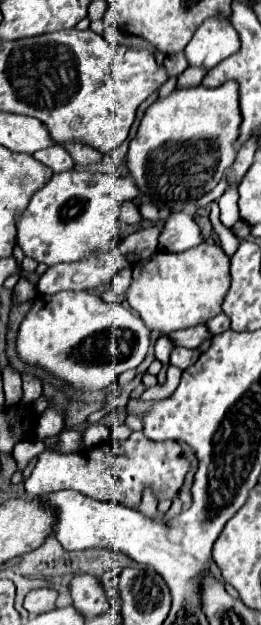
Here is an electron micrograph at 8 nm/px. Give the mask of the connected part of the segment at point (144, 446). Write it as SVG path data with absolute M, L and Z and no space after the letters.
M138 430L132 432L132 436L120 442L120 446L116 448L112 448L110 444L100 444L94 446L92 450L80 450L74 454L40 452L36 468L32 470L32 476L24 482L24 486L30 496L48 494L56 490L74 490L94 500L106 500L106 502L116 502L116 504L136 508L140 504L142 490L146 486L150 486L156 492L158 501L160 496L174 498L188 470L190 470L190 462L182 454L178 442L174 440L152 442L150 438L144 436L142 430Z

